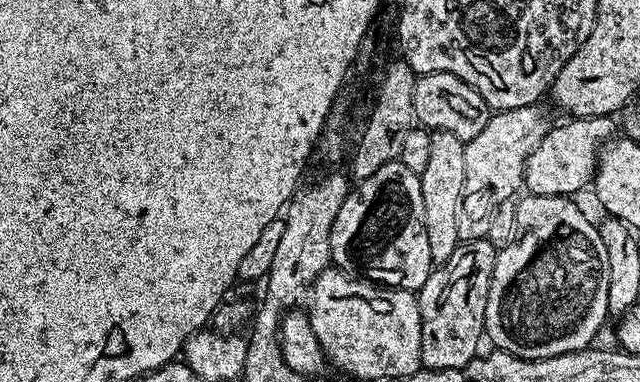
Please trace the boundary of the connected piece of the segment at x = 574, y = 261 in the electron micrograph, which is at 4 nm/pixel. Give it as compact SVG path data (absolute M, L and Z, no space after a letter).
M523 195L518 200L516 210L516 226L518 236L508 246L498 249L496 266L492 270L492 286L488 290L488 306L486 307L486 327L484 329L488 340L491 340L495 349L511 352L525 360L539 360L540 358L556 358L560 354L579 352L582 348L591 347L602 328L602 323L608 320L608 253L604 251L604 242L600 239L598 225L589 220L573 203L569 196L532 196Z

